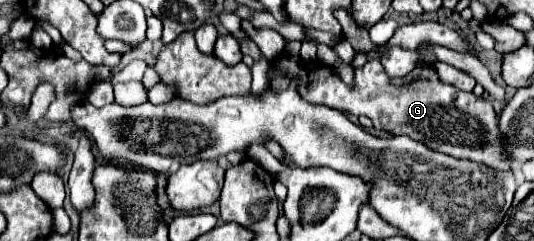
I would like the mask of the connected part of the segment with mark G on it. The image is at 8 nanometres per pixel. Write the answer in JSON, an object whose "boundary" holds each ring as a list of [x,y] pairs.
{"boundary":[[[281,54],[271,66],[277,66],[279,70],[271,82],[271,88],[287,88],[289,80],[295,76],[299,78],[299,94],[313,104],[325,104],[353,116],[369,116],[377,130],[385,130],[389,134],[407,134],[409,138],[455,158],[467,158],[495,170],[513,170],[513,160],[507,156],[507,146],[501,140],[499,118],[493,110],[493,104],[485,98],[477,98],[471,92],[441,84],[431,64],[417,66],[413,72],[409,72],[409,76],[389,80],[381,68],[381,62],[373,60],[355,70],[353,88],[343,84],[335,70],[323,64],[303,64],[301,58]]]}

